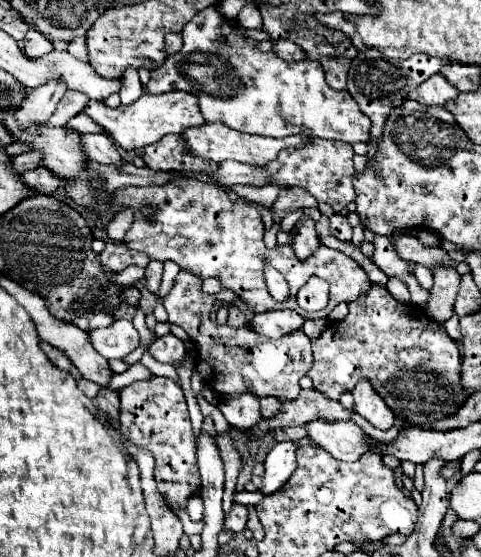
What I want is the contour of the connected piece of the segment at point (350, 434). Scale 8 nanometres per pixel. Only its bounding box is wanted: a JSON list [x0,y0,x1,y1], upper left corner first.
[305,419,369,461]

